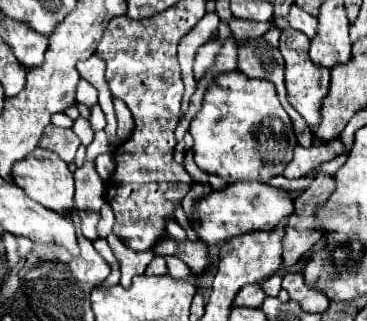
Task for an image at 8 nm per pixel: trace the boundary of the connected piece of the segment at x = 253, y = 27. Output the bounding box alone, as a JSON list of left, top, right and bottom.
[229,18,271,44]

